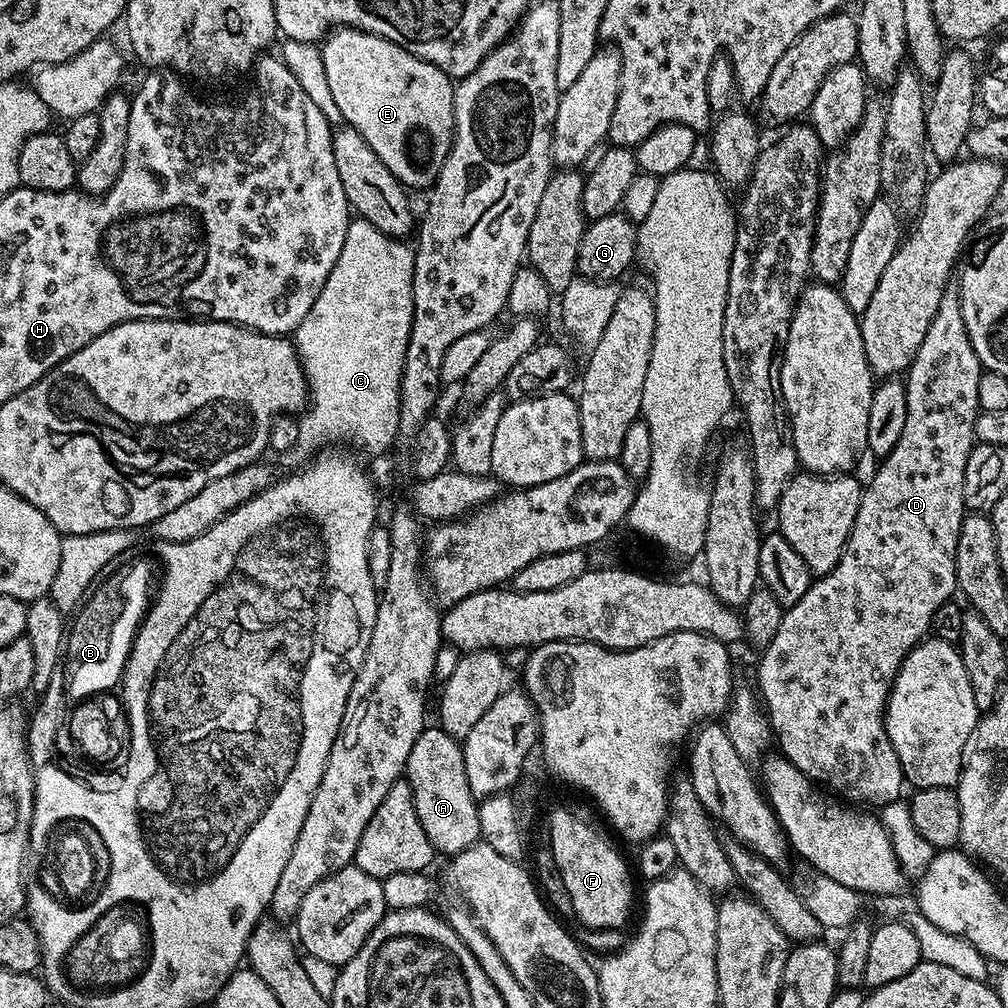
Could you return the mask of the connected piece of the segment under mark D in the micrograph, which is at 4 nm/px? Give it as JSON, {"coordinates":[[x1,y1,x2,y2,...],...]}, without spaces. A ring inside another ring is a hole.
{"coordinates":[[949,286,944,289,942,294,942,302,938,302,938,314,934,314,934,318,930,322,930,330,926,330,926,338,922,338,922,346,918,346,918,354,913,358,912,365,908,367,906,373,906,383,904,389,906,390,906,427,902,430,902,438,898,438,898,446,894,446,894,450,890,450,888,456,883,457,879,461,880,469,872,476,872,481,866,484,866,487,860,493,860,505,858,506,858,518,854,518,854,526,848,535,846,546,842,550,842,558,838,562,838,566,834,566,834,570,830,574,813,579,812,585,806,590,806,594,802,594,802,598,798,598,798,602,787,605,784,609,784,617,778,626,778,634,774,634,774,638,766,647,759,653,760,665,756,668,756,680,760,683,758,687,758,696,762,701,762,707,767,715,770,725,771,735,780,743,779,751,789,760,794,766,798,766,798,770,802,770,802,774,806,774,817,785,823,786,825,789,831,790,837,797,843,798,848,802,855,802,860,806,872,806,868,804,876,804,875,806,883,806,901,799,902,793,900,791,906,788,906,781,904,778,904,771,898,762,898,754,894,754,894,746,890,742,890,738,886,734,886,726,884,725,884,708,888,704,888,695,892,689,894,678,898,674,900,664,910,654,910,650,916,647,921,640,925,639,932,632,932,619,934,614,938,614,941,604,949,603,953,599,954,593,957,591,956,587,956,551,958,550,958,530,962,526,966,515,964,507,964,495,962,494,962,482,966,474,966,462,970,458,974,445,977,443,976,438,976,418,980,415,980,403,978,402,978,378,982,371,982,365,978,354,974,354,974,346,970,346,970,334,966,334,966,322,962,322,962,314,960,313,960,293,955,287]]}

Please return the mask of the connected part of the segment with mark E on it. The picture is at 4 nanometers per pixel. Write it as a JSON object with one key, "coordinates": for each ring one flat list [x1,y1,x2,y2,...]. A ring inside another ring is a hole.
{"coordinates":[[337,27,323,41,322,51,326,78,330,81,330,90,338,105,341,121,362,134,370,150,382,158,390,174,394,174,394,178,398,178,405,189,431,189,450,154,456,133,453,77,386,37,360,32,356,28]]}

